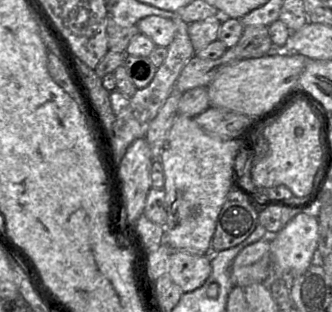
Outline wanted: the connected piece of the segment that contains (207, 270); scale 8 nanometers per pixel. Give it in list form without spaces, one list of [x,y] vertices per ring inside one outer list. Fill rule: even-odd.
[[[172,251],[169,275],[183,293],[200,288],[212,272],[211,261],[206,254],[188,251]]]

